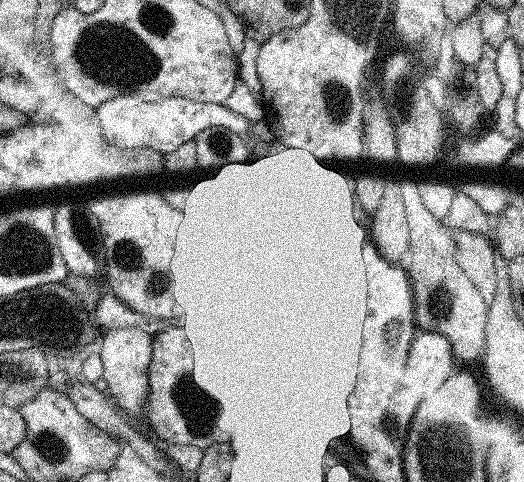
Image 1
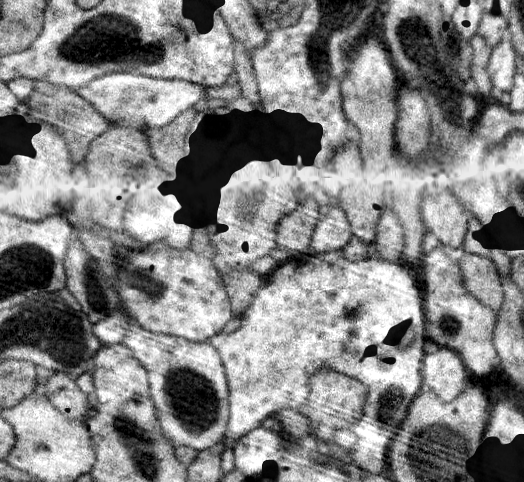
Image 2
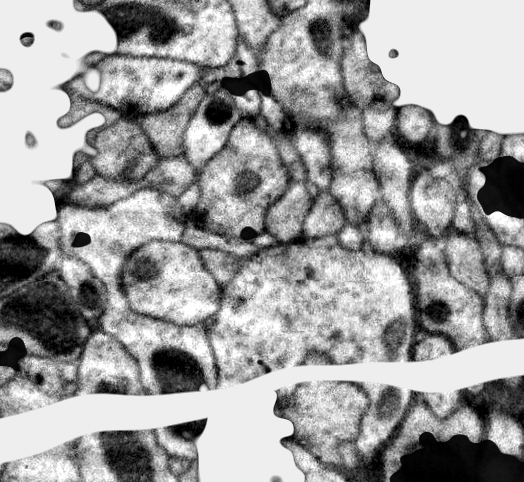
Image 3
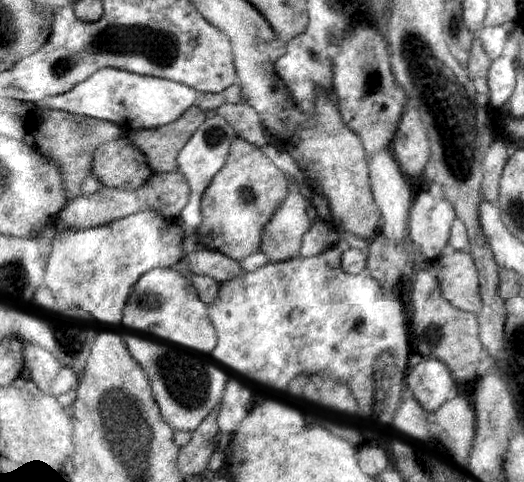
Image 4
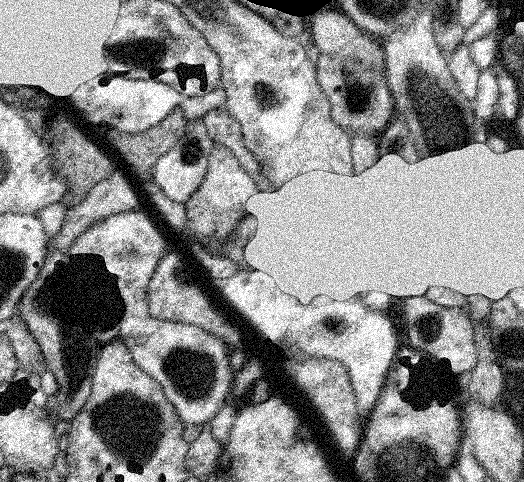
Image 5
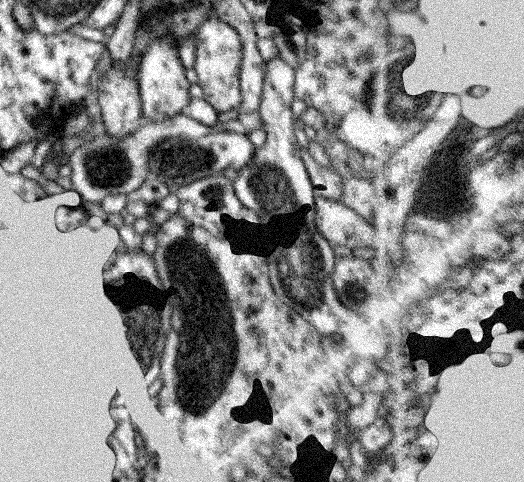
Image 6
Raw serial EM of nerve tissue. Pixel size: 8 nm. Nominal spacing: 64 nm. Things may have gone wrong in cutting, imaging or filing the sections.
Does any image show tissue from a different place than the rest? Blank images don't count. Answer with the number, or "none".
6

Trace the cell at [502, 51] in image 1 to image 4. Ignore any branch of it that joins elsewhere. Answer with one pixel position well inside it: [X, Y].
[502, 78]

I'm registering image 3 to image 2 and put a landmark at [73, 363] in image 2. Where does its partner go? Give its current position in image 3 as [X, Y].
[64, 349]

